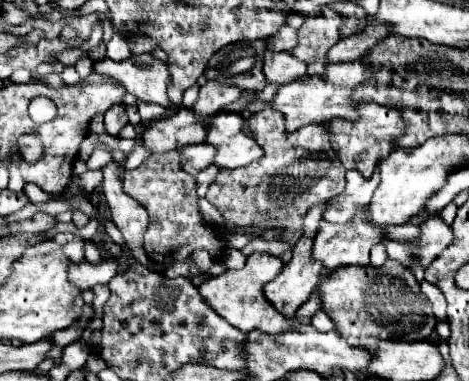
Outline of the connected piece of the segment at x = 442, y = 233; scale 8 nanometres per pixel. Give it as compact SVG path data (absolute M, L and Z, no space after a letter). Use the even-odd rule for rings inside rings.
M433 216L419 226L419 238L413 242L387 242L387 254L391 260L401 262L411 268L413 260L419 260L423 268L427 268L453 240L451 228L439 218Z

